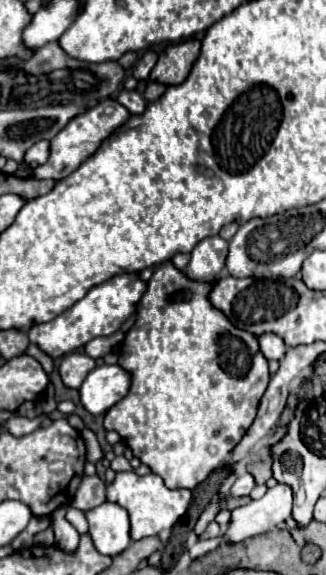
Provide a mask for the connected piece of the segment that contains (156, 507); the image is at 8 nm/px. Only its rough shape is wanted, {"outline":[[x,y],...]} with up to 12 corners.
{"outline":[[117,473],[107,501],[125,507],[131,539],[171,529],[189,489],[167,489],[155,473]]}

